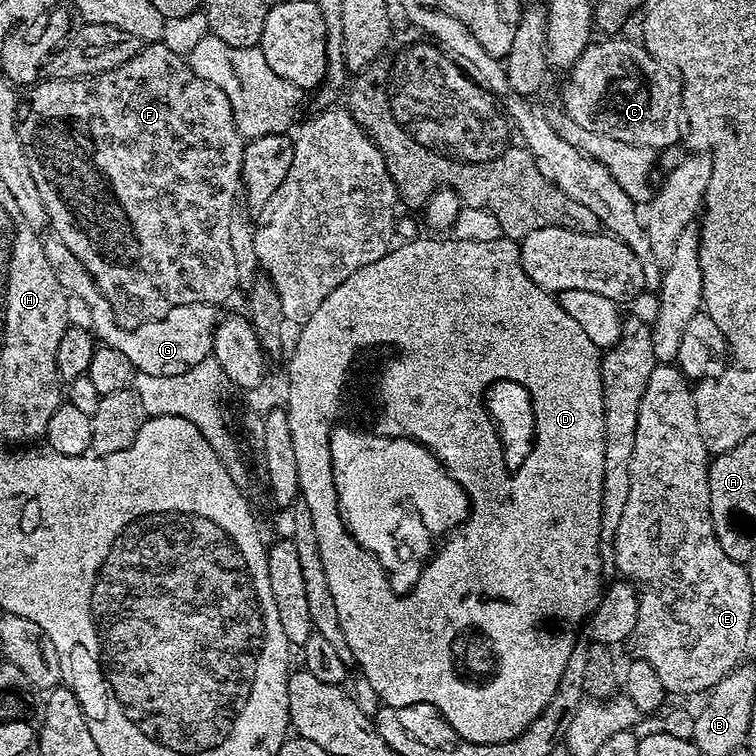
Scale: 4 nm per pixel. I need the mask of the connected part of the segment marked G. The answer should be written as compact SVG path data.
M45 239L43 245L46 262L50 262L50 270L54 270L54 278L58 278L60 289L68 296L86 302L86 310L90 310L92 319L91 331L107 347L126 354L126 358L137 373L180 375L197 366L198 362L211 357L212 335L218 319L217 305L194 302L186 306L174 306L174 310L170 310L159 320L147 320L146 323L135 325L129 330L116 319L116 311L112 309L110 302L106 302L102 290L94 282L92 275L82 266L82 262L78 262L78 258L74 258L74 254L70 254L70 250L61 240Z

